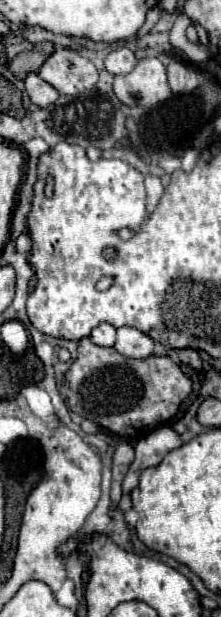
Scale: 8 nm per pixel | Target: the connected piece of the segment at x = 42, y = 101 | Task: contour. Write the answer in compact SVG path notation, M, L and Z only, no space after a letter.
M28 73L24 79L24 85L30 101L38 107L48 107L58 99L58 91L50 83L42 81L36 73Z

